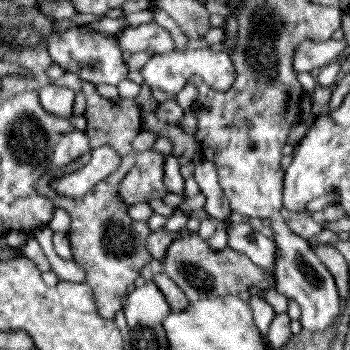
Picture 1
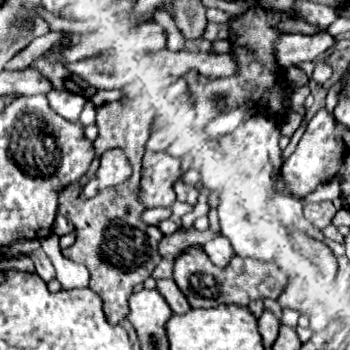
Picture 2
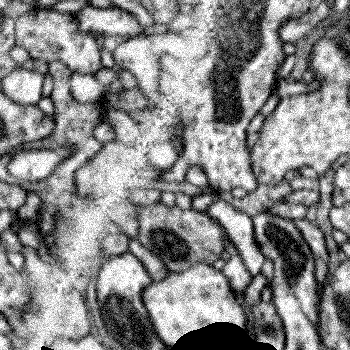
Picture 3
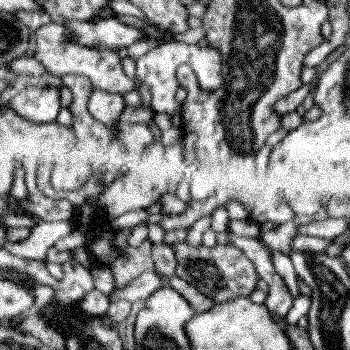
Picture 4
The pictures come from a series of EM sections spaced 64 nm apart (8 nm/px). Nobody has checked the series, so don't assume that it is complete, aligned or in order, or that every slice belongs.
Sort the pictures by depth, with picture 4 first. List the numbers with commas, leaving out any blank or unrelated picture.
4, 3, 1, 2

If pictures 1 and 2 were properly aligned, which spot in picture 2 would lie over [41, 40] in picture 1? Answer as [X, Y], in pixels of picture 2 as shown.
[47, 46]

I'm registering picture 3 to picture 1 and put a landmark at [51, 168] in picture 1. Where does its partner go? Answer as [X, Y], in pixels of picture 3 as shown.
[20, 153]

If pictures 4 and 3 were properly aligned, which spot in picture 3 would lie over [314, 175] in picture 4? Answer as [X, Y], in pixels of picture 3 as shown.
[302, 141]

